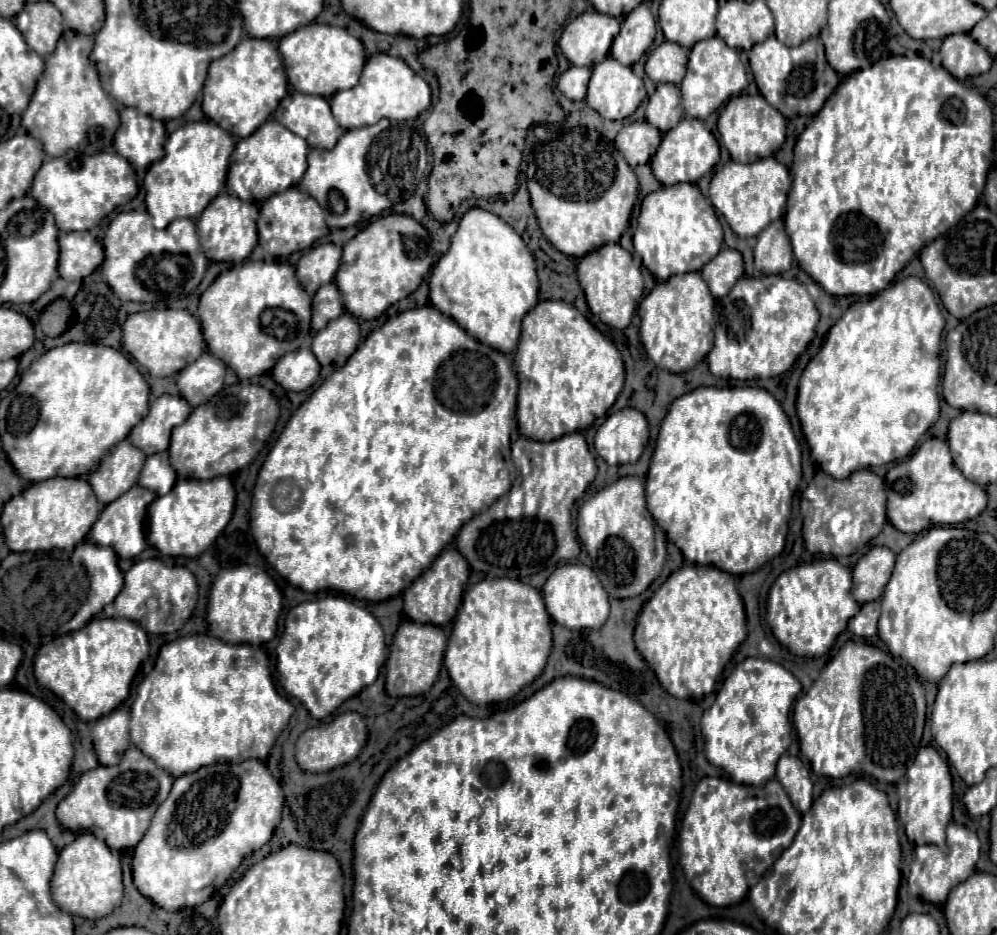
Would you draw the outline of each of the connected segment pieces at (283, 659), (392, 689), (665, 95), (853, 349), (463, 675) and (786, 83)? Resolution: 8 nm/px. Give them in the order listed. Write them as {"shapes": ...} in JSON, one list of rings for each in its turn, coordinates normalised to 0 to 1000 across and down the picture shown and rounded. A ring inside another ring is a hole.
{"shapes":[[[[329,636],[316,644],[304,644],[290,652],[284,680],[278,691],[278,719],[282,734],[300,747],[314,768],[322,770],[334,764],[336,757],[340,757],[348,747],[358,744],[366,734],[374,732],[386,704],[386,680],[378,661],[349,639]]],[[[406,663],[396,676],[396,684],[392,689],[388,706],[388,727],[386,727],[388,742],[398,747],[398,744],[422,744],[430,740],[430,736],[440,723],[446,691],[448,691],[448,680],[444,672]]],[[[659,90],[657,101],[651,105],[647,118],[649,130],[663,141],[671,141],[683,130],[685,116],[683,116],[683,98],[677,90]]],[[[912,295],[896,302],[870,323],[856,325],[831,353],[827,368],[813,383],[801,404],[799,445],[813,479],[813,490],[834,511],[850,511],[854,505],[904,492],[942,447],[940,411],[944,402],[942,368],[946,336],[936,310],[922,297]]],[[[486,618],[464,635],[464,646],[456,659],[454,676],[444,708],[462,742],[472,753],[488,755],[496,751],[507,751],[515,747],[525,734],[533,732],[545,719],[553,697],[553,689],[553,661],[547,655],[543,633],[515,618]]],[[[771,39],[767,45],[757,47],[751,56],[751,68],[765,105],[777,113],[787,126],[813,124],[819,122],[829,107],[829,92],[825,88],[827,75],[827,53],[821,41],[811,41],[799,51],[783,47],[777,39]]]]}

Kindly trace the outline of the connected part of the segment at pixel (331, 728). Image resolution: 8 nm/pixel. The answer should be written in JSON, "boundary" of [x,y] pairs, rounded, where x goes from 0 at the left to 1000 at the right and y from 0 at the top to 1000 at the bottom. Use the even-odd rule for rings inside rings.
{"boundary":[[[346,761],[336,766],[330,774],[308,779],[296,796],[296,811],[302,824],[306,826],[330,826],[334,821],[354,815],[360,809],[366,791],[368,791],[368,776],[364,766],[358,761]]]}

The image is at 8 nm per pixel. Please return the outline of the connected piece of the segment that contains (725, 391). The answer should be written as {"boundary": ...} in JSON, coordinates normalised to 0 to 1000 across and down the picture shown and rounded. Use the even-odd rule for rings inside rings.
{"boundary":[[[745,413],[745,414],[702,414],[683,426],[679,426],[669,445],[663,451],[659,477],[653,490],[649,516],[647,516],[647,526],[649,526],[649,543],[659,556],[659,560],[667,567],[669,575],[685,590],[685,595],[695,601],[695,603],[711,603],[717,607],[723,607],[731,614],[743,616],[749,612],[757,612],[763,607],[767,601],[773,597],[781,595],[785,584],[787,584],[787,573],[789,573],[789,560],[793,552],[793,535],[801,520],[803,513],[803,479],[797,471],[797,464],[793,460],[791,447],[785,441],[783,432],[767,417],[767,415]]]}

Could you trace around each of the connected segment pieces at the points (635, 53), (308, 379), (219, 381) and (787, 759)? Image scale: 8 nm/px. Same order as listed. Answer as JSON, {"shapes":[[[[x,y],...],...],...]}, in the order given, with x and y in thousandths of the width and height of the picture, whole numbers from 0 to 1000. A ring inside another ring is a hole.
{"shapes":[[[[649,4],[639,6],[623,26],[623,34],[613,49],[613,60],[627,71],[635,71],[657,41],[657,19]]],[[[312,374],[288,376],[274,394],[274,406],[286,417],[304,419],[320,404],[320,389]]],[[[206,376],[178,400],[178,415],[192,434],[206,432],[206,428],[214,426],[224,415],[226,396],[228,394],[222,385]]],[[[785,806],[779,815],[779,834],[785,839],[787,847],[795,856],[801,868],[809,868],[815,856],[815,836],[809,819],[799,809]]]]}

